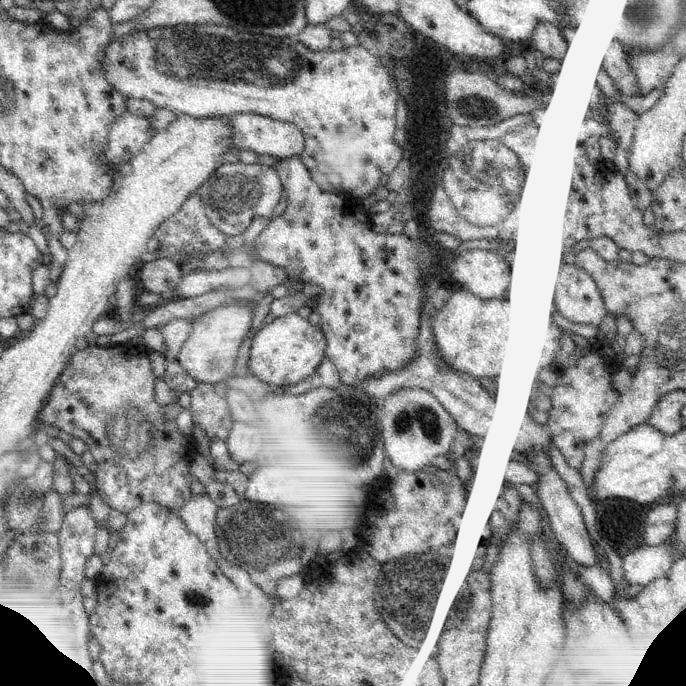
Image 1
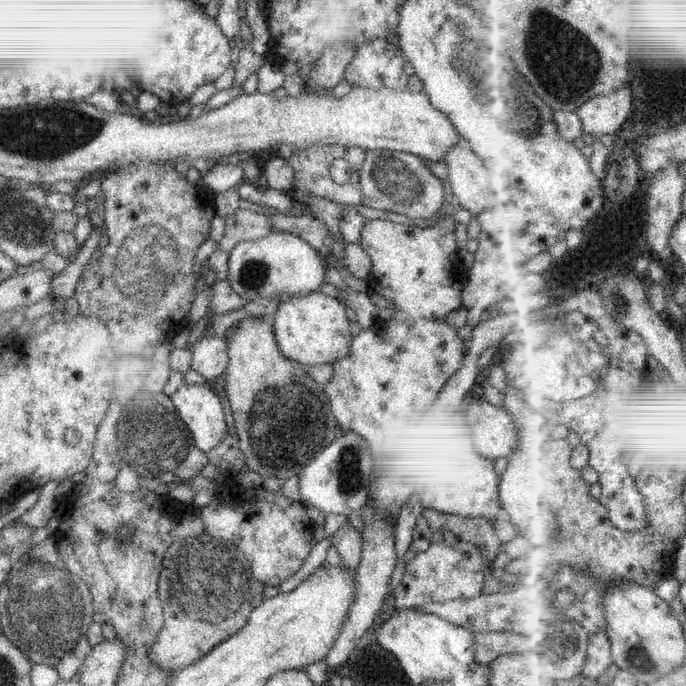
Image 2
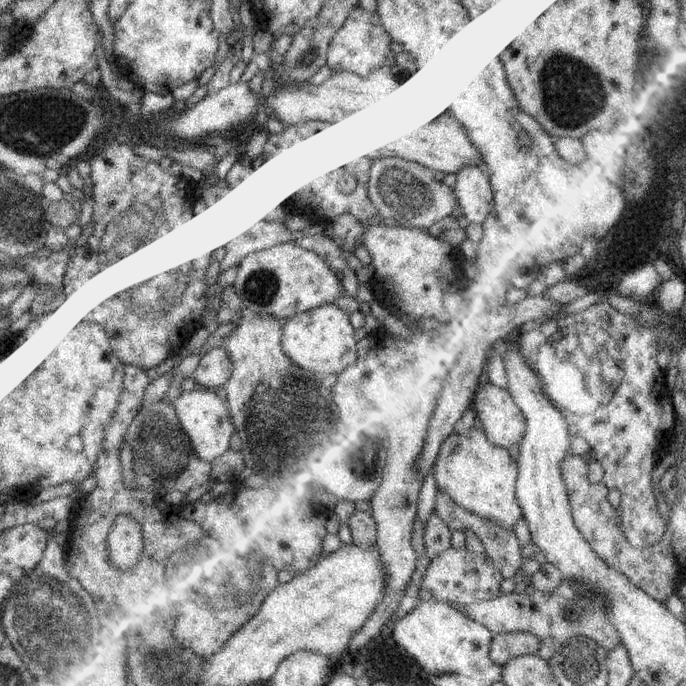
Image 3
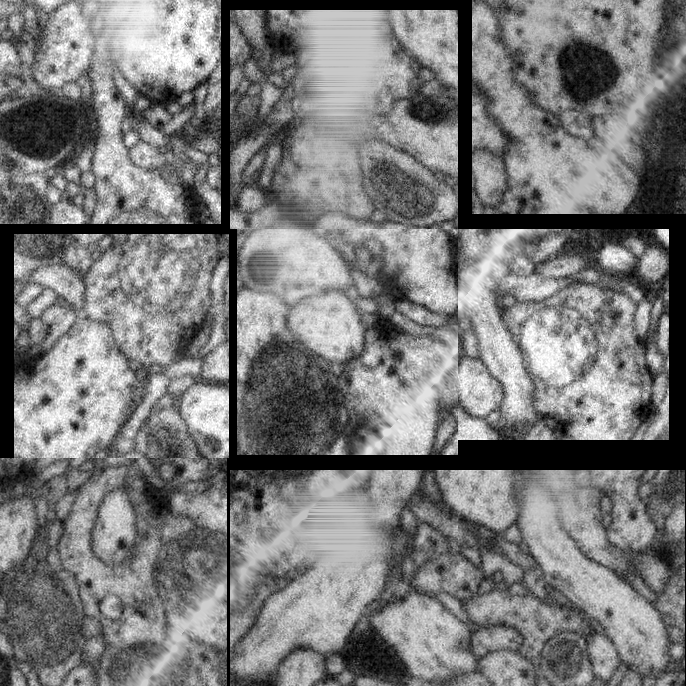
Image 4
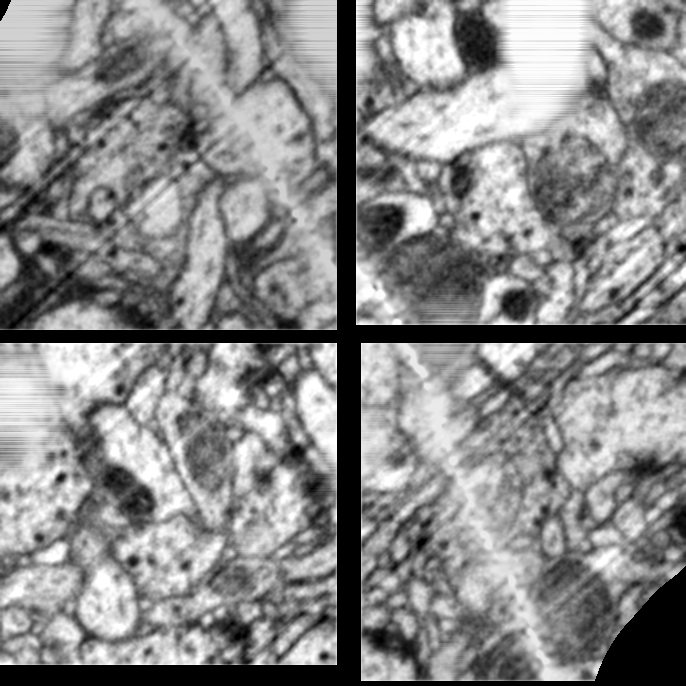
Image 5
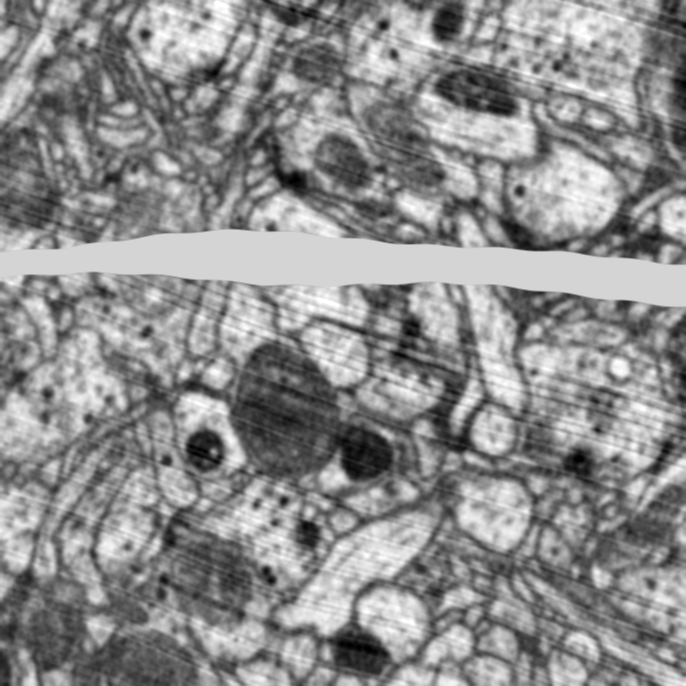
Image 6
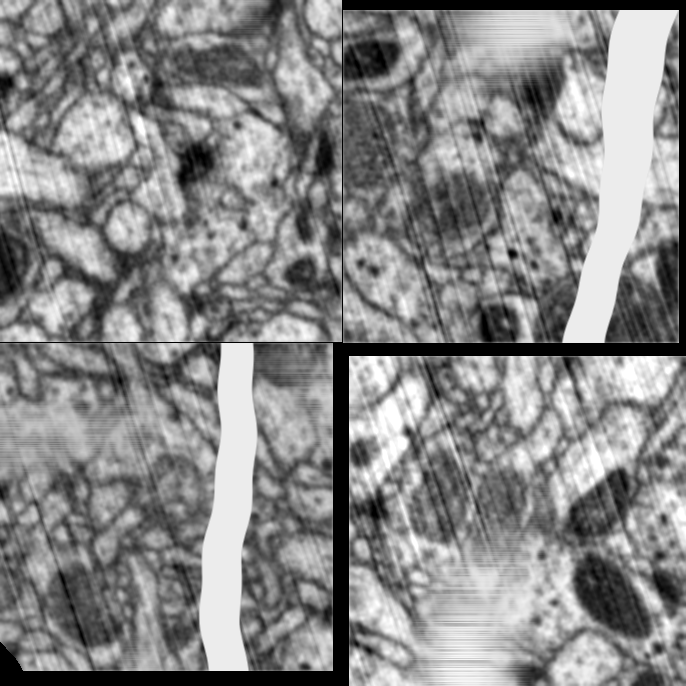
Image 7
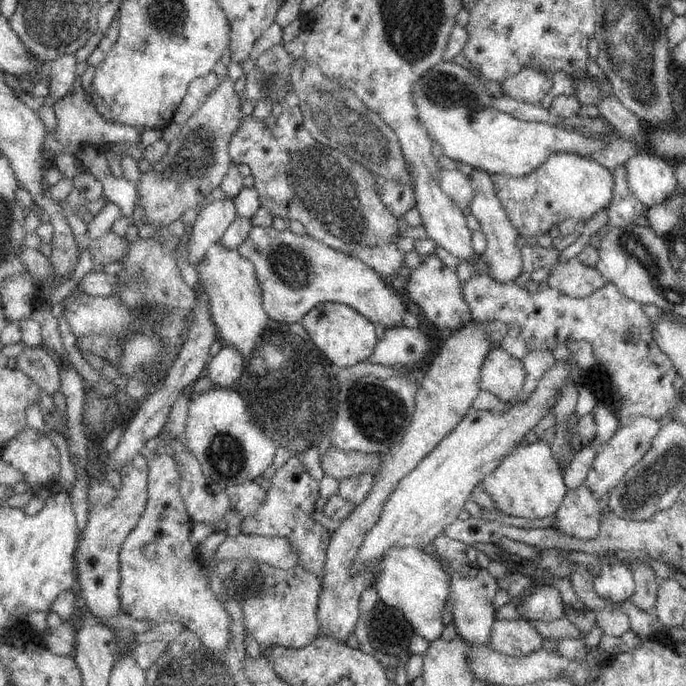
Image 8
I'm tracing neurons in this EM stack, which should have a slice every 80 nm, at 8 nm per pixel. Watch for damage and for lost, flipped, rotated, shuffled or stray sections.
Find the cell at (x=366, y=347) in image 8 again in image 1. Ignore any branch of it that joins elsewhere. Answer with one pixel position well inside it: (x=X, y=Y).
(x=288, y=350)

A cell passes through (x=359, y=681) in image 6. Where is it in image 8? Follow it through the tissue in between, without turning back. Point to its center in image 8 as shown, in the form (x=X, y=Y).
(x=325, y=662)

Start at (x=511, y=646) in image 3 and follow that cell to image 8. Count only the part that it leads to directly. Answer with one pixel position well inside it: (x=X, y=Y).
(x=545, y=604)

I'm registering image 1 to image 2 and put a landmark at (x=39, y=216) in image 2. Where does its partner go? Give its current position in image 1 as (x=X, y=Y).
(x=28, y=484)

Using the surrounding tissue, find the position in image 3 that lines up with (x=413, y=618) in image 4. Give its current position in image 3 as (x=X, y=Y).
(x=426, y=622)

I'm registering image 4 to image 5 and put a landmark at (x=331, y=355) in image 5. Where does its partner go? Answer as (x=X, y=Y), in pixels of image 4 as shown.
(x=344, y=320)

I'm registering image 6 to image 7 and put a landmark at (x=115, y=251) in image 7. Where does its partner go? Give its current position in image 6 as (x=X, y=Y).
(x=473, y=410)

